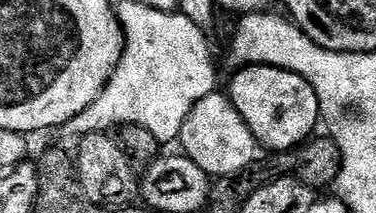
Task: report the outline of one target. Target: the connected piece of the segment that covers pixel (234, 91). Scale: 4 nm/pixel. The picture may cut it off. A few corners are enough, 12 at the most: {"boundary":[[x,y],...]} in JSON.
{"boundary":[[254,64],[226,88],[261,148],[295,152],[321,126],[314,85]]}

